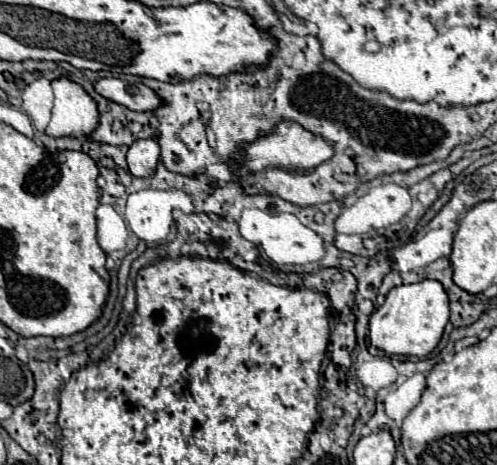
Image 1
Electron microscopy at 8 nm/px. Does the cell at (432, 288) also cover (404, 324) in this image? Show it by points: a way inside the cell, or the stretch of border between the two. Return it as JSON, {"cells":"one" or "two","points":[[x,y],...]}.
{"cells":"one","points":[[421,304]]}

